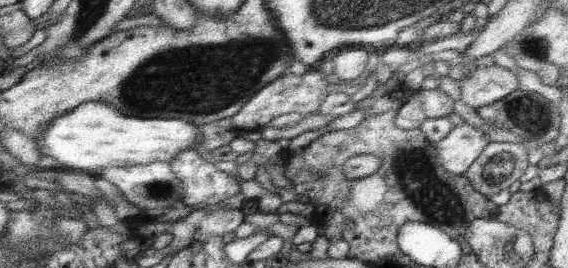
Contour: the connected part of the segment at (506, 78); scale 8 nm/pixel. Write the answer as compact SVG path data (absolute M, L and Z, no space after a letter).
M497 64L492 67L476 67L470 77L460 83L460 100L478 110L513 94L519 90L518 84L516 72Z

